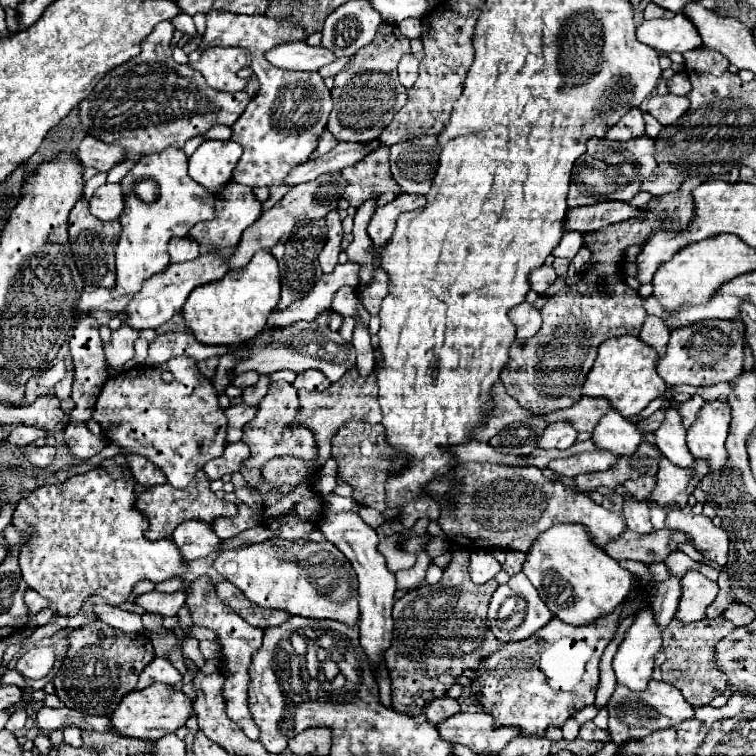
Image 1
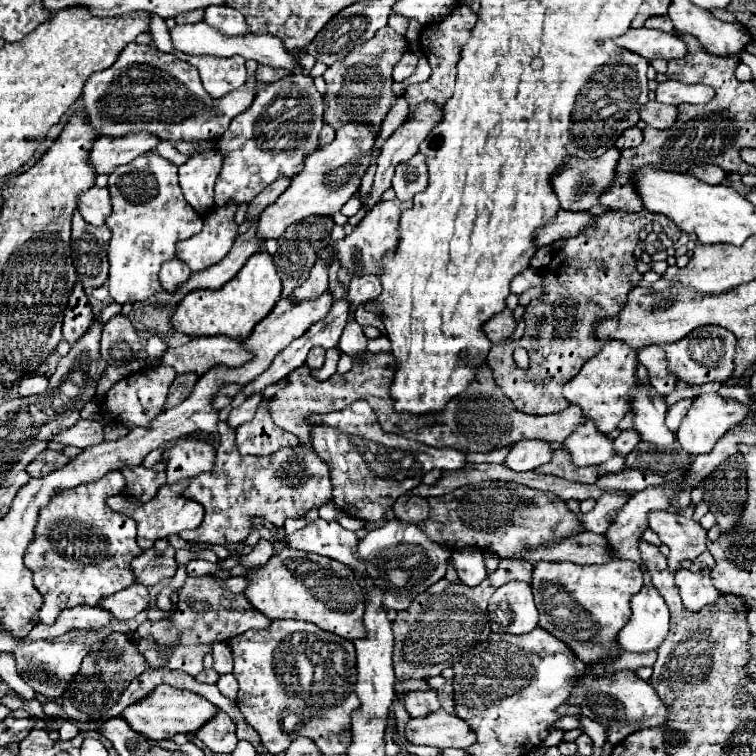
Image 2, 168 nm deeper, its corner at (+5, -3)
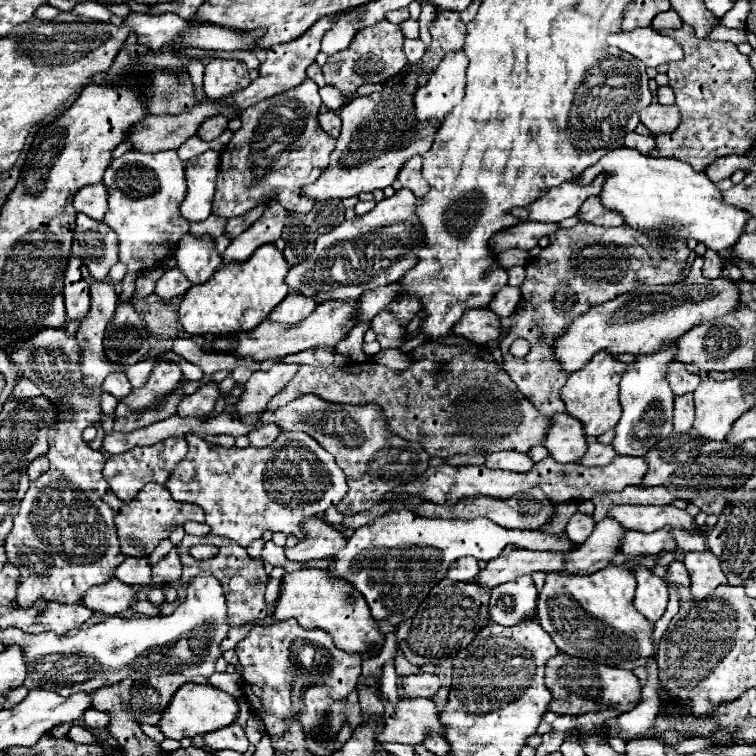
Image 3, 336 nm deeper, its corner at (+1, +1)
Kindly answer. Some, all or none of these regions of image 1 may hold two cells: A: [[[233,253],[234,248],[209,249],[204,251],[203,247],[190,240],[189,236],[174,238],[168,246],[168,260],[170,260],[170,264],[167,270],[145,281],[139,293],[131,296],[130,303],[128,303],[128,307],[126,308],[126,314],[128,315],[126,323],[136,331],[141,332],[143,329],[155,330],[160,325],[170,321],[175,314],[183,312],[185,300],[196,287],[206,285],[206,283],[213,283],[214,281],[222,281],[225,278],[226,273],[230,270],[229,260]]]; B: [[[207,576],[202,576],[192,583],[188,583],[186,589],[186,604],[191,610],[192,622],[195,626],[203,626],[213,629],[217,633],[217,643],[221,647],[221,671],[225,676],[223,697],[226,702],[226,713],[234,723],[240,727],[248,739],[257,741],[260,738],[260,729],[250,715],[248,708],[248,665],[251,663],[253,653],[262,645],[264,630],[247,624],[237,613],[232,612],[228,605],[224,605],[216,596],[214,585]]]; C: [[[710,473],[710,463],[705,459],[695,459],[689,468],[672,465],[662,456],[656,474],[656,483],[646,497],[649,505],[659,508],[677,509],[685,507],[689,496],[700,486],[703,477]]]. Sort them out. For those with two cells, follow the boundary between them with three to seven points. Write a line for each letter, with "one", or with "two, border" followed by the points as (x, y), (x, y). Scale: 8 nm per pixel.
A: two, border (203, 250), (193, 259), (170, 264)
B: one
C: one

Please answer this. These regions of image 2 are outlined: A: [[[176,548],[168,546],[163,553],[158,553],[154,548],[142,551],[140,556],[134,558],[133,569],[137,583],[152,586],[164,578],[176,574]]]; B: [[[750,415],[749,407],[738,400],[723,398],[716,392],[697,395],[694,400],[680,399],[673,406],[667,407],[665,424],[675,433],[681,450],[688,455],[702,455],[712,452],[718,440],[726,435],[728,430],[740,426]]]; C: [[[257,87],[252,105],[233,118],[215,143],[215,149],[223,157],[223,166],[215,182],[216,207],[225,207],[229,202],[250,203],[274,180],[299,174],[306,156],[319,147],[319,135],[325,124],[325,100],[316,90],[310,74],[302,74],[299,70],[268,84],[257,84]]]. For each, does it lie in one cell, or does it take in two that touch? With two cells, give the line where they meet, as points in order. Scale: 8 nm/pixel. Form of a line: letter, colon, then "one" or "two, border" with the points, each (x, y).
A: one
B: two, border (693, 400), (677, 430), (674, 432)
C: one

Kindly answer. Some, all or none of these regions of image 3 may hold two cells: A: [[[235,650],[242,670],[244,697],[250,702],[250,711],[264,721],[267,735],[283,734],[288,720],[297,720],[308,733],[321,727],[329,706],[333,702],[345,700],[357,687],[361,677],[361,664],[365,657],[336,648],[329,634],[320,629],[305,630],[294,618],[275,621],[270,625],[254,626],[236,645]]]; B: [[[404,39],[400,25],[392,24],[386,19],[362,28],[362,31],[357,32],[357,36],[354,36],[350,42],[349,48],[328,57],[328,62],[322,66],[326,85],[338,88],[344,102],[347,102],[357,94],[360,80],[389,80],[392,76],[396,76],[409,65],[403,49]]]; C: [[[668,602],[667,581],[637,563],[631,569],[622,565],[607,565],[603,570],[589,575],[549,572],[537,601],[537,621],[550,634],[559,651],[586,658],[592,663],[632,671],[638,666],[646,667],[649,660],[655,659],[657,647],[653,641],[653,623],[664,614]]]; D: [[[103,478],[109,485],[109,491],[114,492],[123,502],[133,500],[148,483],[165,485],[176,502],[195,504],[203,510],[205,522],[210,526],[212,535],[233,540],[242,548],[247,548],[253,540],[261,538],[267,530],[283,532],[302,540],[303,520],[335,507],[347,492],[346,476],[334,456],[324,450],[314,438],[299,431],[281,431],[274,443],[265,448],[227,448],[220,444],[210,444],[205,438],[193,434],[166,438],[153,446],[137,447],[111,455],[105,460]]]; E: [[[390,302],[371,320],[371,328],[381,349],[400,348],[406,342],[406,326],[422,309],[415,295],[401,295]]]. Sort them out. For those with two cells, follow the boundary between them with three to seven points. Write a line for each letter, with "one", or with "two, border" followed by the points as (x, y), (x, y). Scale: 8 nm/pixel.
A: one
B: one
C: two, border (631, 569), (636, 582), (632, 600), (633, 605), (652, 623)
D: two, border (185, 437), (188, 449), (185, 456), (172, 469), (165, 485)
E: one

